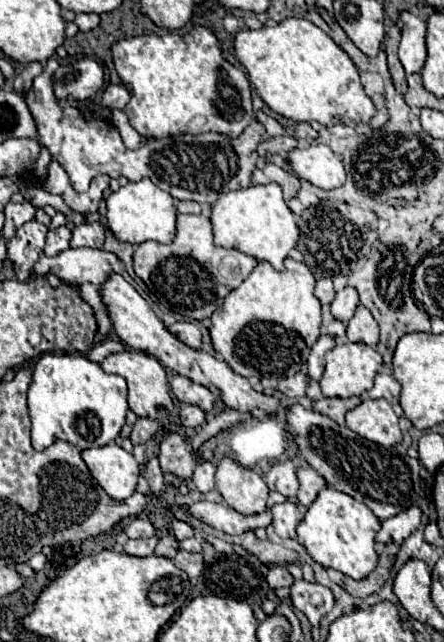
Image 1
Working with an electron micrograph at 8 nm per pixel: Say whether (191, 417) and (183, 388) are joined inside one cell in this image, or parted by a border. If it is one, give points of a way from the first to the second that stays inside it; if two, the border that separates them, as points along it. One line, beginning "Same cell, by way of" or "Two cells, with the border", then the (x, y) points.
Two cells, with the border (180, 405), (196, 405), (208, 414)

